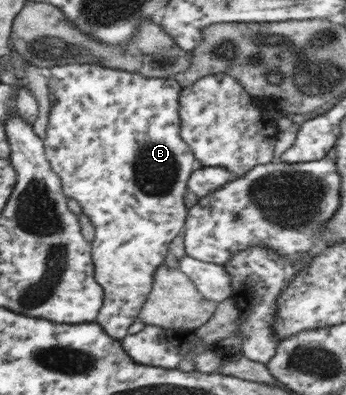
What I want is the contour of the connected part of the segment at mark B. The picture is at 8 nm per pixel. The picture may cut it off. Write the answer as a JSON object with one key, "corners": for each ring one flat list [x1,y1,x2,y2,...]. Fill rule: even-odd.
{"corners":[[92,63,49,69,47,89,51,104,43,141,45,157,61,179,63,192,79,202,82,213,93,223,94,279,104,291,104,301,95,321,110,337,120,341,127,336,130,325,138,321,141,307,152,289,152,276,163,265,170,242,183,230,187,216,184,194,197,164,190,146,179,134,179,98,183,88,174,78,142,77,139,73]]}

